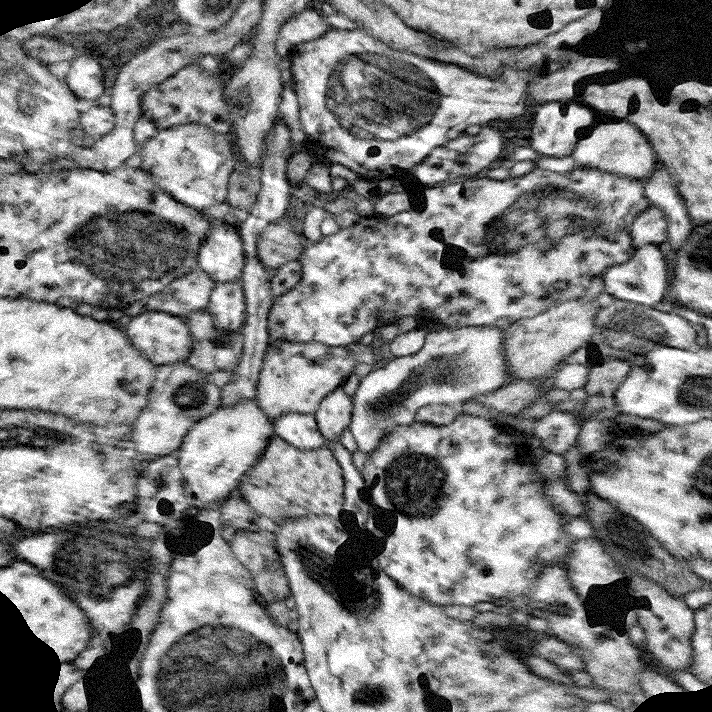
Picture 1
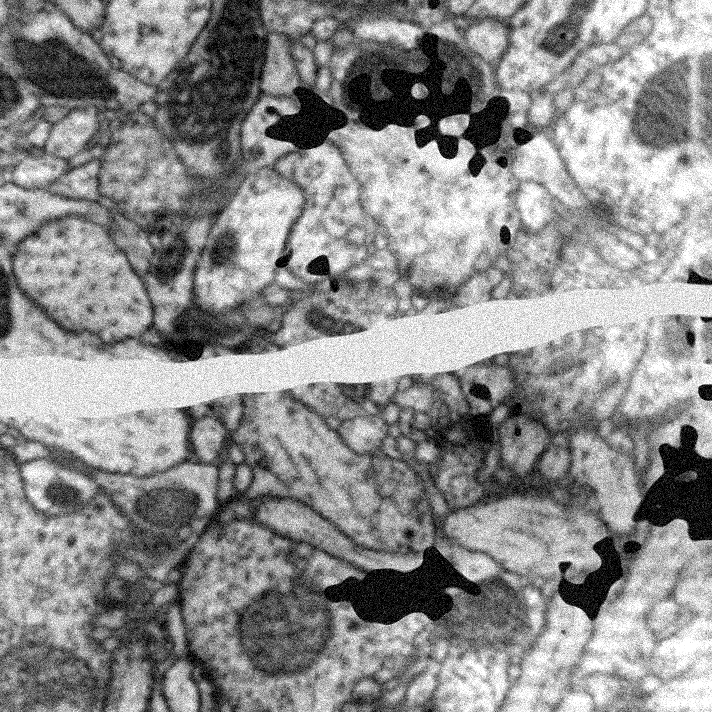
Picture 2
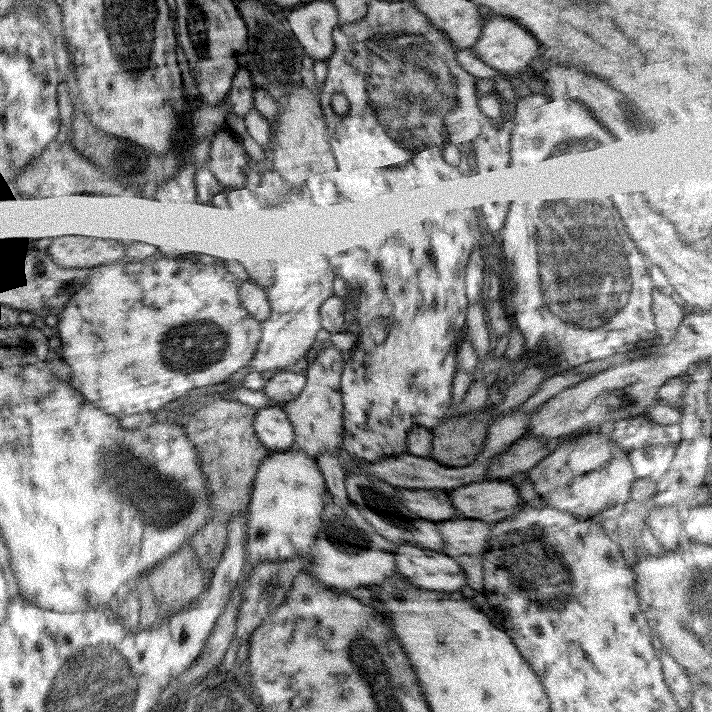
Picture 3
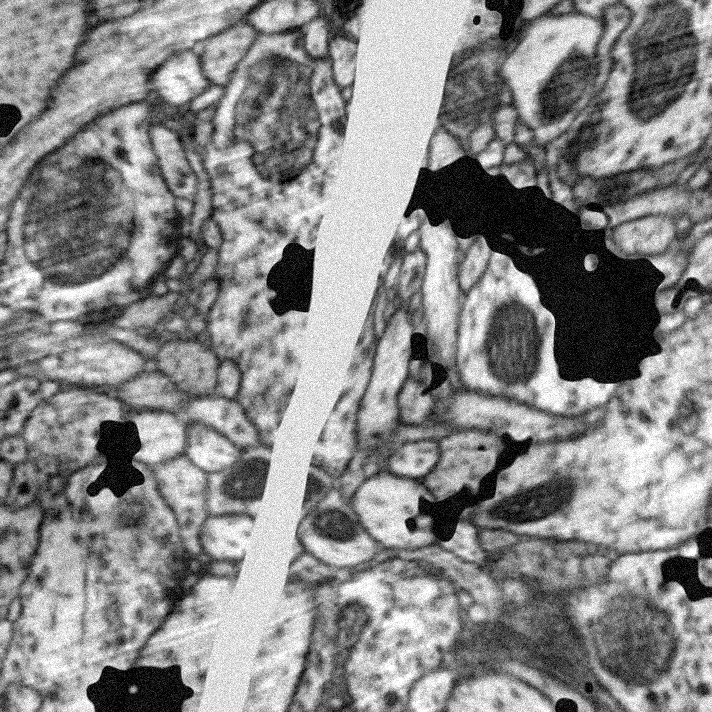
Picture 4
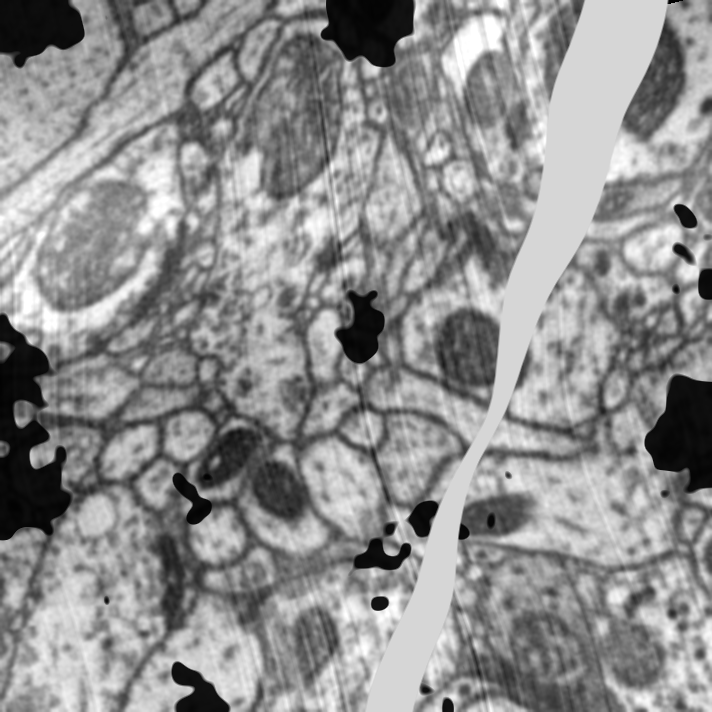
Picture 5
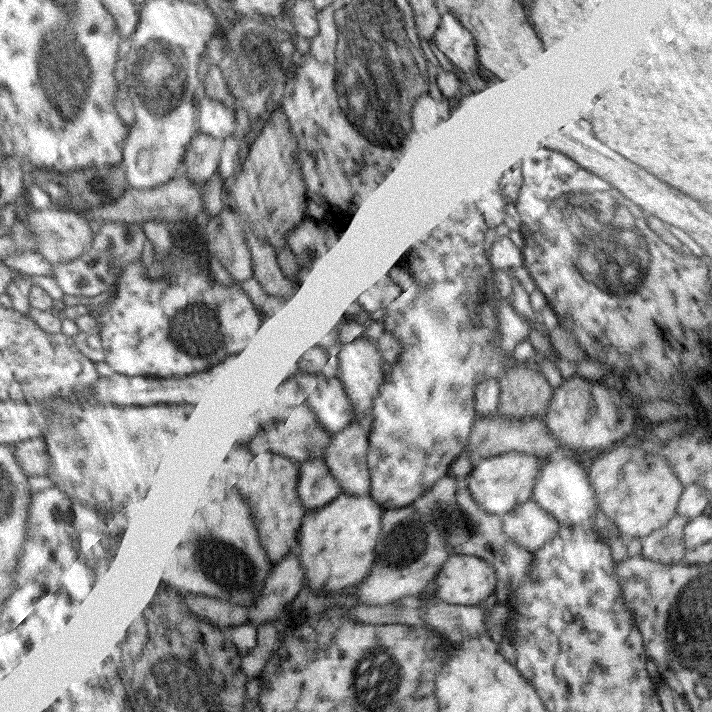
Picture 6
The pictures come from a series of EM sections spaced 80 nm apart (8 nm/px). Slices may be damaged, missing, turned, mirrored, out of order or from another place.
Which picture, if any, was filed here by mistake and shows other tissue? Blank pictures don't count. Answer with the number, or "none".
2

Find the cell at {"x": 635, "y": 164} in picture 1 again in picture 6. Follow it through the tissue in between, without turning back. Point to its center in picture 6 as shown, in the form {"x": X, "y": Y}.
{"x": 424, "y": 14}

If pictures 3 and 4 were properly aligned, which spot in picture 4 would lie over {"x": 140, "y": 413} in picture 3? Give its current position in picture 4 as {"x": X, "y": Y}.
{"x": 567, "y": 417}

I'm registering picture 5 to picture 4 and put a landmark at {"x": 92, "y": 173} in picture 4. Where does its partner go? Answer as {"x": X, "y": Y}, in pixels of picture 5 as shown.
{"x": 117, "y": 193}

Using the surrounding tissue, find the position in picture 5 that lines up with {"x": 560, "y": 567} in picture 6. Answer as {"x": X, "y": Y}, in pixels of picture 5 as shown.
{"x": 116, "y": 532}

